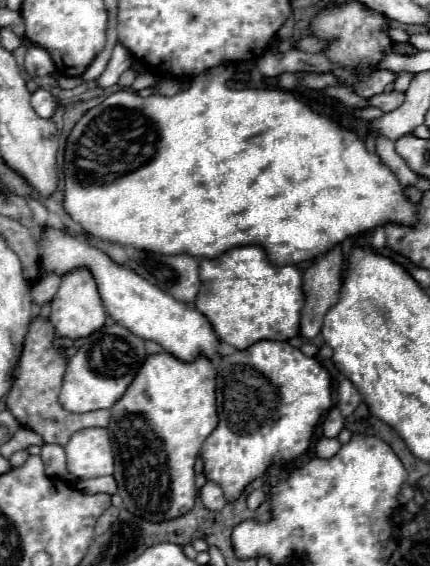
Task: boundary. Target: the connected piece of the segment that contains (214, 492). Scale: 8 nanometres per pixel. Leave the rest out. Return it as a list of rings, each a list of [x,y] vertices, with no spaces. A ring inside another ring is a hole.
[[[207,481],[207,483],[199,489],[199,495],[201,495],[201,501],[205,503],[205,507],[211,509],[211,511],[219,511],[219,509],[223,509],[223,505],[225,505],[223,489],[221,489],[219,485],[215,485],[213,481]]]

